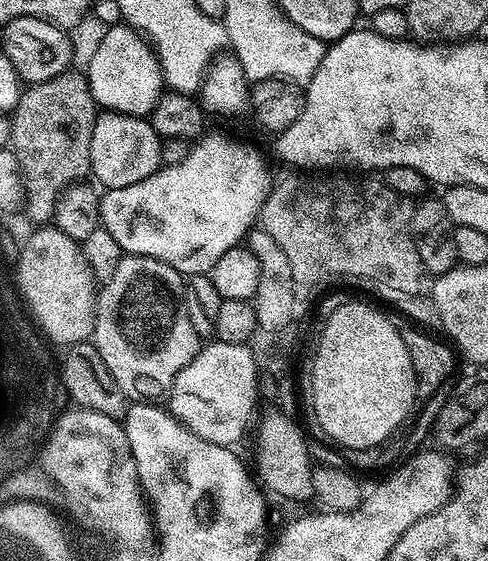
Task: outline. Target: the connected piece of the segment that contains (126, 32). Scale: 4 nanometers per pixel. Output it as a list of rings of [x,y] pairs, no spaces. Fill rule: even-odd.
[[[113,24],[105,32],[85,67],[96,105],[109,112],[123,112],[126,116],[150,117],[161,95],[161,73],[154,48],[130,24]]]

